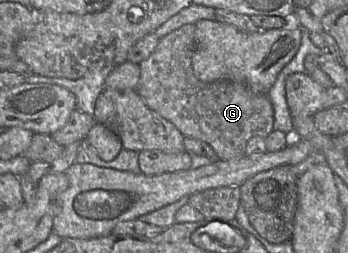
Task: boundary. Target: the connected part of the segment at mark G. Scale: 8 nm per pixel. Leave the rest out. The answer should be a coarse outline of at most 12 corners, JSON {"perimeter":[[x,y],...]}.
{"perimeter":[[195,24],[159,39],[136,91],[220,160],[274,130],[267,94],[202,82]]}

